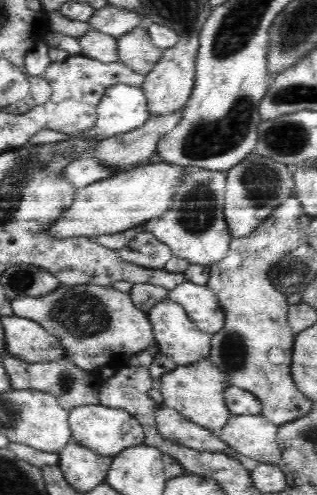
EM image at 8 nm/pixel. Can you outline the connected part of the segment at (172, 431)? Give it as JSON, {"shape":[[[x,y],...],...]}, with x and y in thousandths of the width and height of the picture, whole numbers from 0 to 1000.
{"shape":[[[521,814],[502,816],[486,834],[498,873],[536,893],[618,905],[628,911],[713,913],[748,925],[748,915],[703,889],[628,857],[596,851],[558,828],[539,826]]]}

